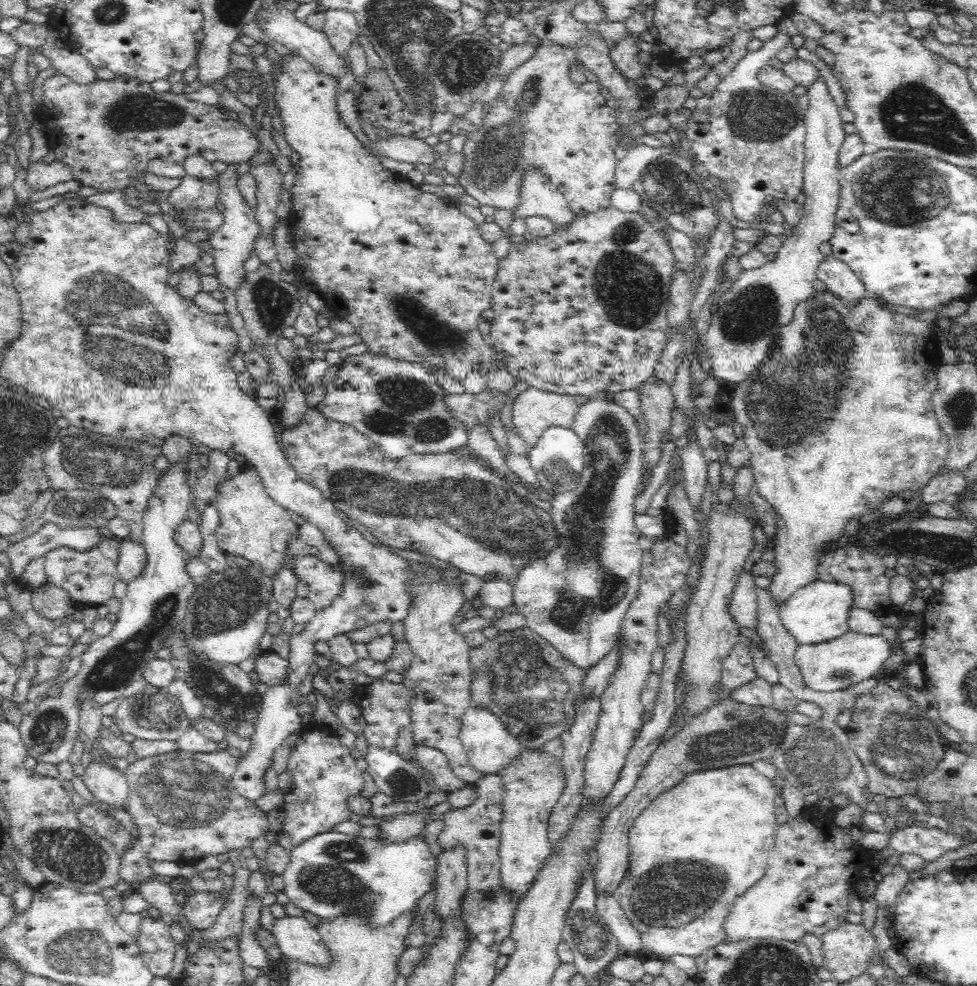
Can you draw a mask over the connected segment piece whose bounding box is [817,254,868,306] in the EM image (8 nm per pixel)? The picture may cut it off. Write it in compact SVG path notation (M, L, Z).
M833 254L820 264L817 279L821 280L828 291L842 300L846 306L856 306L856 302L868 294L854 272L840 259L834 258Z

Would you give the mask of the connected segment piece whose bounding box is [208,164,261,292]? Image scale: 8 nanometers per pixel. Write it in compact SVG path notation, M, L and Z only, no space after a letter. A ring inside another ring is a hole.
M228 164L224 173L219 174L220 196L219 199L224 205L224 224L218 228L212 236L208 237L210 244L214 248L214 267L216 268L217 278L220 285L238 290L246 278L246 271L243 269L243 264L250 257L251 251L255 246L255 240L258 238L261 227L256 221L255 212L244 203L240 191L237 189L240 176L236 172L236 164Z

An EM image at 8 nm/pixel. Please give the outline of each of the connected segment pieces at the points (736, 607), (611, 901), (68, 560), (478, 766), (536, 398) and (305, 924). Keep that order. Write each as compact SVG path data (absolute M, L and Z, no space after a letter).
M742 569L739 574L738 582L734 587L729 613L733 618L737 628L757 628L757 598L754 584L754 576Z
M596 893L596 908L598 914L606 921L613 935L617 938L619 950L630 954L638 954L644 950L640 933L632 926L625 912L612 894Z
M104 538L102 542L87 551L62 547L47 552L43 565L47 582L65 590L71 602L83 602L84 606L98 606L113 596L113 588L119 580L117 562L120 542L116 538Z
M468 707L461 721L461 731L459 732L460 741L464 746L468 761L475 772L482 774L497 774L504 769L504 766L510 765L522 752L522 747L504 729L504 725L498 722L494 715L490 715L486 709L480 707Z
M530 386L513 403L515 434L532 447L550 426L573 428L578 408L572 396L544 392Z
M286 914L284 918L274 920L273 928L270 932L274 935L284 960L291 960L322 969L328 969L335 964L335 959L326 943L322 941L320 933L303 916L293 917Z

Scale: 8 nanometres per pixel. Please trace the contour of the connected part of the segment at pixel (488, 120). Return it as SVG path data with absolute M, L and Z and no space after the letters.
M552 42L543 43L536 47L530 60L508 74L497 98L488 110L483 111L483 125L480 128L475 128L463 117L452 121L448 131L453 136L465 134L467 137L462 150L465 160L463 172L457 178L457 184L482 206L516 212L520 178L526 169L536 167L546 174L552 185L562 191L574 215L592 214L611 208L612 194L618 189L615 177L618 159L614 151L619 146L617 131L620 126L616 110L606 105L607 100L600 93L600 83L576 83L568 77L572 64L578 64L577 59L570 61L566 57L566 47Z

